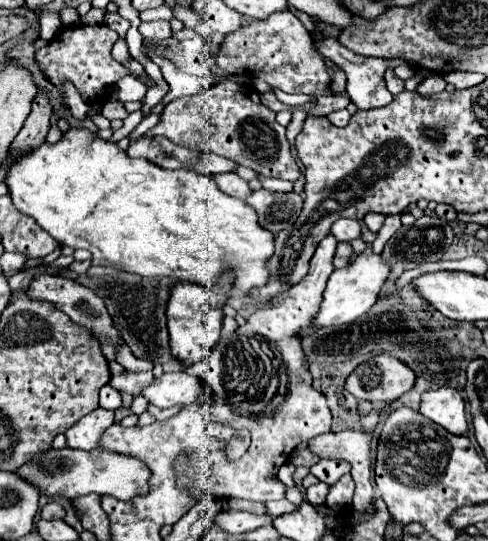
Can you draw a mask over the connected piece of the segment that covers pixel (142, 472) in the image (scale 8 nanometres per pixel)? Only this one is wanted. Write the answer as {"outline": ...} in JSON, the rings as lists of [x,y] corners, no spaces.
{"outline":[[[62,448],[62,450],[48,450],[44,456],[40,456],[36,462],[24,464],[18,474],[32,482],[36,488],[46,492],[48,496],[64,496],[64,498],[76,498],[76,496],[86,496],[86,494],[108,494],[118,500],[132,500],[136,496],[142,496],[148,492],[148,480],[150,480],[150,470],[144,462],[138,458],[126,456],[126,454],[112,454],[112,450],[72,450],[72,448]]]}

